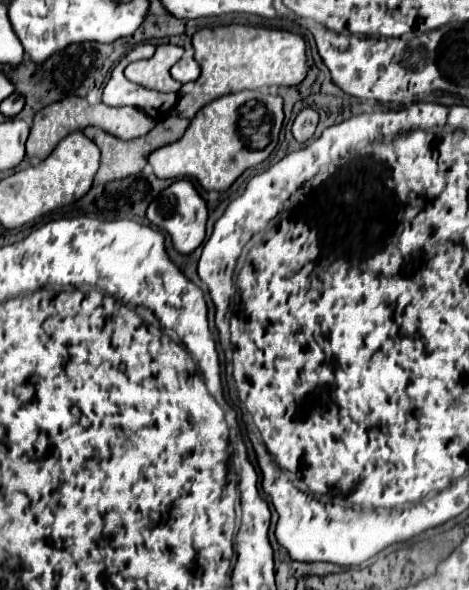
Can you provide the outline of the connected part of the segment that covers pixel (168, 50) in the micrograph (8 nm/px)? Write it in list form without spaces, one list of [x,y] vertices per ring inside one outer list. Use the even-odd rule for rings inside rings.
[[[162,44],[156,48],[156,54],[148,60],[132,62],[126,68],[126,78],[158,92],[178,92],[182,86],[170,76],[170,68],[182,58],[184,48]]]

